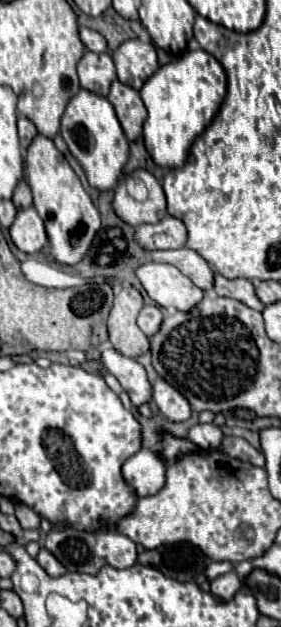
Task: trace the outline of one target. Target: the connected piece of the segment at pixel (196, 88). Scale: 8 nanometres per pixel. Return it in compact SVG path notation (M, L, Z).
M204 49L186 51L150 75L140 89L140 97L148 109L144 121L144 145L152 161L160 167L182 167L190 143L210 125L226 97L226 73Z

